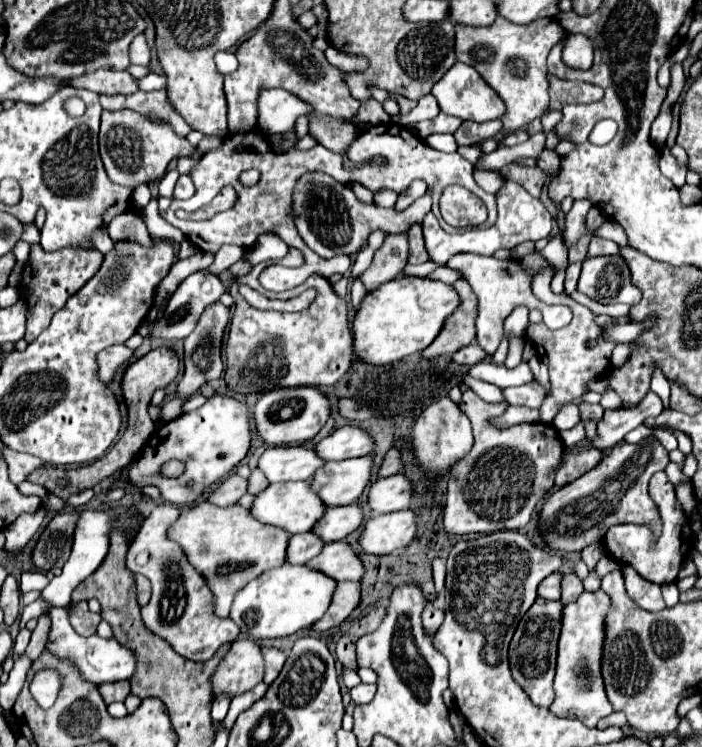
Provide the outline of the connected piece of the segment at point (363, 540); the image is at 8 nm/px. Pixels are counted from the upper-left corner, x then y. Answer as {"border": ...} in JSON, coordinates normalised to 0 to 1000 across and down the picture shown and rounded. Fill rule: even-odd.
{"border":[[[563,684],[528,692],[511,716],[511,730],[528,743],[554,743],[583,730],[591,719],[594,700],[585,684]]]}

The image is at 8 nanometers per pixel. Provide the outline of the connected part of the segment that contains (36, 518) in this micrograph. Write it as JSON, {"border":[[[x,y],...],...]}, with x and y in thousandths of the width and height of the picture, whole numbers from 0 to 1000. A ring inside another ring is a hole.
{"border":[[[56,681],[53,687],[33,687],[10,708],[4,708],[4,714],[10,719],[10,727],[7,727],[4,735],[10,740],[19,740],[19,738],[36,732],[38,724],[56,711],[56,705],[61,700],[61,692],[64,692],[64,681]]]}

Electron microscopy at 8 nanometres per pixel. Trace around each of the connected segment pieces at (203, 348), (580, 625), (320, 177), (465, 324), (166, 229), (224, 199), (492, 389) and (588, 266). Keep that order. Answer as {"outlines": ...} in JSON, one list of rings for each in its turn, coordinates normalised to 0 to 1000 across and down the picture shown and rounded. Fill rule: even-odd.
{"outlines":[[[[306,403],[303,408],[298,408],[289,419],[286,419],[286,430],[281,432],[278,443],[264,454],[264,499],[261,507],[255,510],[255,521],[252,521],[252,531],[244,537],[235,537],[229,542],[229,561],[232,564],[246,564],[249,558],[255,558],[261,553],[261,539],[269,529],[281,526],[283,518],[301,507],[312,507],[318,499],[318,483],[315,483],[315,456],[318,456],[318,443],[326,432],[329,424],[329,414],[321,411],[318,406]]],[[[859,788],[830,791],[819,807],[802,813],[802,837],[796,850],[793,871],[793,901],[791,901],[791,938],[785,952],[793,960],[819,960],[836,973],[848,973],[853,963],[865,960],[873,946],[865,938],[859,909],[856,909],[856,871],[859,871],[859,831],[868,818],[870,802]]],[[[434,232],[417,261],[417,282],[420,282],[420,301],[432,323],[460,347],[472,347],[477,341],[503,341],[509,339],[526,320],[531,309],[546,309],[548,315],[580,312],[585,301],[600,301],[603,290],[614,280],[614,258],[608,256],[600,266],[583,274],[577,282],[546,280],[534,272],[520,274],[514,272],[506,258],[494,250],[480,245],[474,237],[463,232]]],[[[657,373],[645,379],[645,387],[654,392],[654,414],[637,424],[637,435],[631,435],[631,446],[620,451],[620,456],[597,473],[603,481],[614,481],[623,475],[642,475],[651,467],[677,456],[677,424],[679,424],[679,398],[665,379]]],[[[225,264],[217,265],[202,282],[204,295],[218,320],[242,321],[258,325],[264,315],[252,305],[238,299],[225,284]]],[[[318,250],[315,253],[315,258],[295,274],[295,277],[286,277],[283,280],[283,285],[252,285],[252,290],[255,293],[301,293],[301,290],[306,290],[309,285],[315,285],[315,282],[323,282],[323,280],[329,280],[335,274],[335,256],[329,253],[329,250]]],[[[665,502],[665,515],[668,515],[668,521],[671,523],[677,523],[685,534],[691,534],[691,537],[699,537],[699,539],[711,539],[711,537],[717,537],[717,529],[714,529],[714,521],[711,518],[705,518],[705,515],[699,515],[699,513],[694,513],[694,510],[682,510],[682,507],[674,507],[674,505],[668,505]]],[[[885,341],[833,347],[822,390],[833,392],[836,398],[859,408],[865,406],[902,408],[913,398],[910,387],[899,382],[896,357]]]]}

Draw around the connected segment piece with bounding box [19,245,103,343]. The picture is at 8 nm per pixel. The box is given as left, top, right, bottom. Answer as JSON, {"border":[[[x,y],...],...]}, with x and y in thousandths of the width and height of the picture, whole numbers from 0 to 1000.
{"border":[[[58,328],[44,331],[41,349],[33,363],[33,376],[27,382],[27,390],[36,392],[36,400],[41,403],[41,422],[38,422],[38,446],[36,456],[44,459],[70,432],[73,424],[90,414],[95,400],[107,395],[138,363],[147,352],[147,339],[132,339],[121,333],[84,333],[75,339],[64,339]]]}

